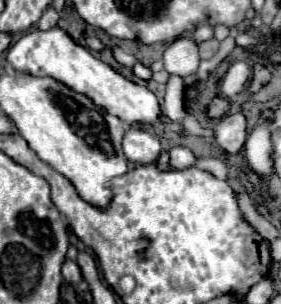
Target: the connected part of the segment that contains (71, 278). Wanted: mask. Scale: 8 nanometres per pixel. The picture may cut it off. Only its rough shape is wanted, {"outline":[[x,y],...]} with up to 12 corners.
{"outline":[[64,260],[62,278],[70,284],[82,280],[80,268],[74,260]]}

